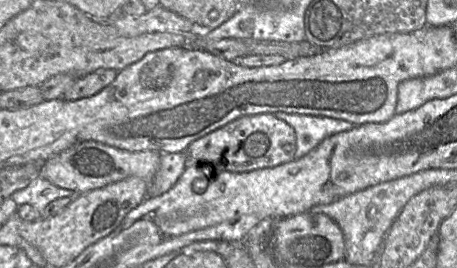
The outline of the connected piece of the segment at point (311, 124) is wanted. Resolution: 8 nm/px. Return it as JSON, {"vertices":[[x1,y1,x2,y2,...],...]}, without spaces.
{"vertices":[[275,113,276,117,285,121,295,131,296,151,294,160,298,160,318,146,325,138,334,134,350,131,354,124,330,117,304,114]]}

